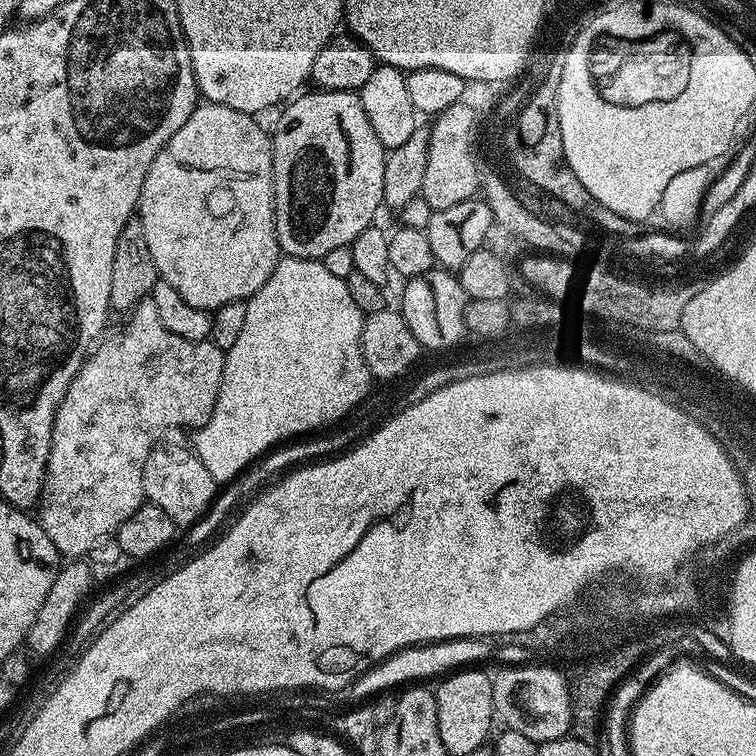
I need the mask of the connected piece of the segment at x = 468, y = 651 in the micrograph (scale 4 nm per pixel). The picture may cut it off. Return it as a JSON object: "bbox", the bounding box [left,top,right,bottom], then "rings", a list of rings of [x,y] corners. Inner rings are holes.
{"bbox":[350,637,495,700],"rings":[[[460,637],[456,640],[435,641],[431,644],[416,645],[410,648],[404,648],[402,651],[395,652],[378,664],[371,666],[366,672],[363,672],[353,681],[350,693],[361,700],[370,698],[372,694],[399,686],[420,682],[422,678],[432,676],[442,676],[455,668],[470,666],[472,662],[480,662],[488,659],[494,652],[495,641],[483,637]]]}

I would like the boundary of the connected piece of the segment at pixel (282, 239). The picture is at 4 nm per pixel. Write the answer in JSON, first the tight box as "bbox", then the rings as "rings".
{"bbox":[271,90,386,261],"rings":[[[311,90],[297,95],[291,102],[283,105],[280,117],[276,120],[276,129],[271,129],[272,142],[272,181],[274,182],[274,222],[276,237],[280,243],[280,251],[284,256],[297,256],[299,260],[323,261],[330,250],[351,246],[362,230],[373,227],[376,211],[381,211],[384,203],[382,190],[382,174],[384,173],[384,157],[386,150],[382,142],[378,142],[378,134],[374,134],[374,126],[370,126],[370,118],[366,118],[366,110],[362,110],[359,95],[342,90]]]}

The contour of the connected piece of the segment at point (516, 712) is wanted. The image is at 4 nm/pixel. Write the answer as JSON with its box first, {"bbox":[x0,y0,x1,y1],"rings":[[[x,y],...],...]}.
{"bbox":[491,664,572,745],"rings":[[[532,664],[529,668],[500,668],[491,673],[493,713],[504,728],[518,734],[526,734],[536,745],[551,740],[562,740],[569,735],[572,726],[572,689],[556,668],[544,664]]]}

